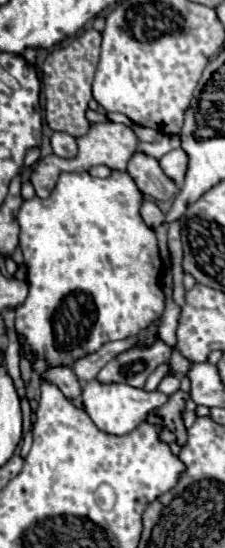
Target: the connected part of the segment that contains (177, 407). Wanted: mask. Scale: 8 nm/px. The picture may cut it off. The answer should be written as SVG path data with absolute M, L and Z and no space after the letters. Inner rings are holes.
M178 391L178 393L172 393L166 401L166 405L162 405L160 409L156 409L152 415L148 415L148 421L152 425L160 425L162 429L168 429L176 435L176 443L180 447L184 447L186 443L186 429L184 429L184 423L182 423L182 411L186 407L186 401L188 401L188 393L184 391Z

